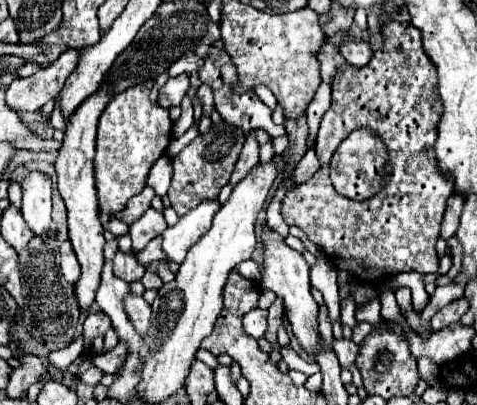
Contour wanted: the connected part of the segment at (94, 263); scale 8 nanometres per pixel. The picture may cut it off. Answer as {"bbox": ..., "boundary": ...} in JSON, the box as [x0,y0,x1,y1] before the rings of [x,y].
{"bbox":[56,86,112,310],"boundary":[[[100,86],[98,92],[94,92],[90,98],[86,98],[76,112],[70,116],[66,126],[66,136],[62,142],[62,148],[56,158],[56,174],[58,174],[58,190],[62,200],[68,208],[68,230],[70,230],[70,242],[74,246],[74,252],[78,256],[78,262],[82,266],[82,274],[78,282],[74,284],[74,296],[80,306],[80,310],[88,310],[94,302],[94,294],[100,284],[100,272],[104,264],[104,228],[98,218],[98,196],[94,186],[94,144],[96,144],[96,128],[98,118],[106,104],[112,98],[112,88]]]}

